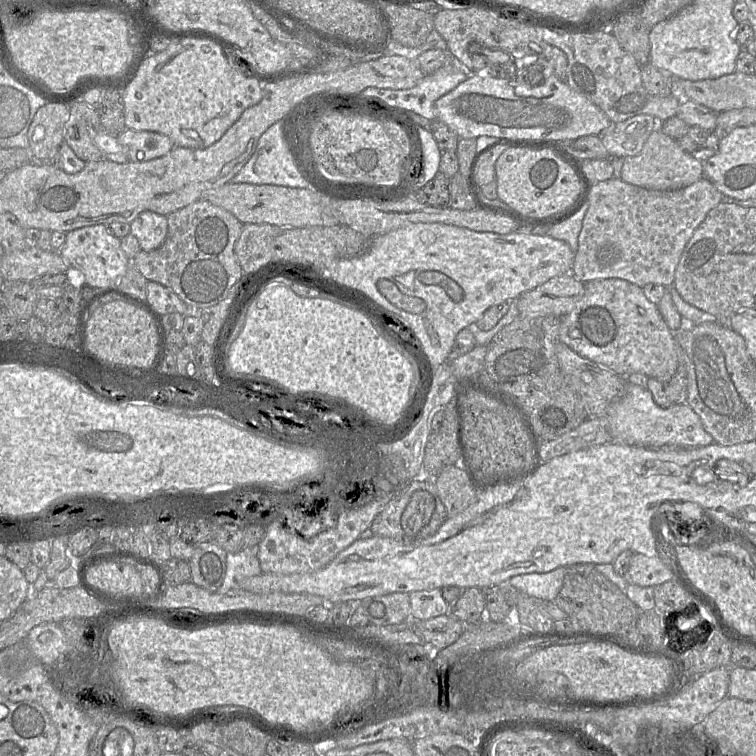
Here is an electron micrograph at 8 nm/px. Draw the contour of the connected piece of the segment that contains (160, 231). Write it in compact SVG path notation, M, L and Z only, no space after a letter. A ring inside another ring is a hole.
M152 211L141 212L130 223L130 234L137 238L141 251L159 248L166 238L167 230L167 216Z

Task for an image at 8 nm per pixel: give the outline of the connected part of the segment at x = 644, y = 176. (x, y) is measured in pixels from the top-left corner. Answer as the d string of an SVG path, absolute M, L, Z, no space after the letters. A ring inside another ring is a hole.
M654 117L655 129L646 140L641 152L624 158L621 179L624 182L651 190L675 190L687 187L704 177L702 161L684 151L677 140L661 130L663 120Z

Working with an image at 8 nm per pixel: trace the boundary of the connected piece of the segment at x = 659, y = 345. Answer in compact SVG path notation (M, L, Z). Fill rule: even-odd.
M598 279L584 283L584 295L574 308L561 318L559 341L583 358L605 366L622 377L642 373L662 382L669 381L683 363L683 354L676 341L676 333L670 330L658 306L650 302L643 289L626 280Z

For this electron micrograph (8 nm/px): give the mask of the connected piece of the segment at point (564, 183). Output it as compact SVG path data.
M508 148L494 160L497 202L532 218L549 218L571 205L580 191L572 167L551 149Z

